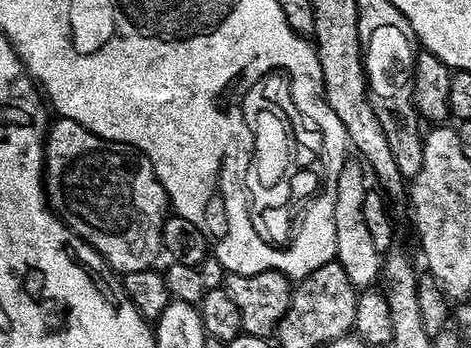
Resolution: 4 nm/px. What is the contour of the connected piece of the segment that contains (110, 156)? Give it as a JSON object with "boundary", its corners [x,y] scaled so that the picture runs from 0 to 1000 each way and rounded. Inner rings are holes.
{"boundary":[[[125,336],[106,351],[96,385],[96,552],[100,560],[100,586],[106,589],[108,609],[127,635],[136,635],[170,687],[187,693],[219,736],[227,764],[244,776],[246,787],[259,790],[280,784],[282,779],[299,779],[301,773],[318,773],[331,759],[329,747],[335,744],[338,727],[342,730],[342,718],[346,716],[346,638],[359,621],[359,569],[308,443],[251,411],[229,411],[225,399],[208,394],[197,376],[172,365],[172,353],[163,353],[144,336]]]}

